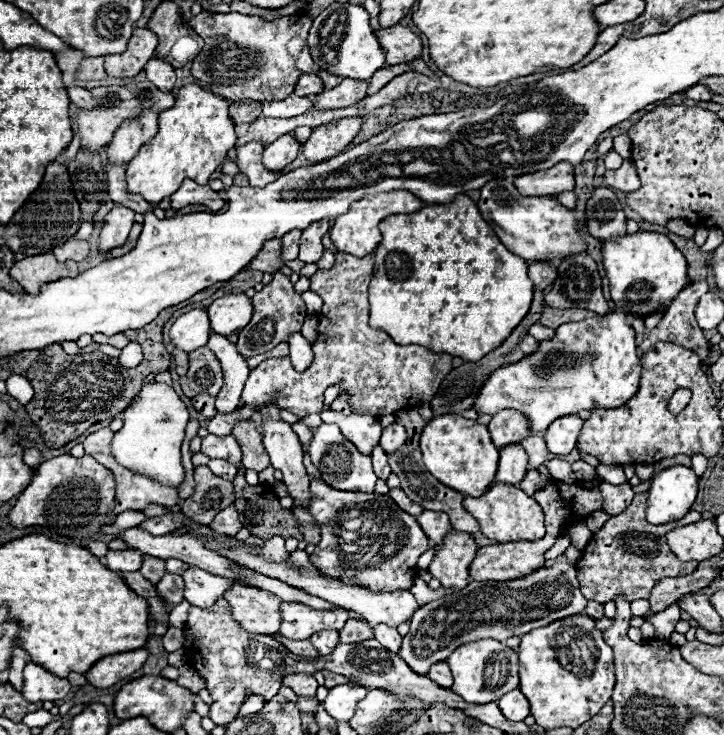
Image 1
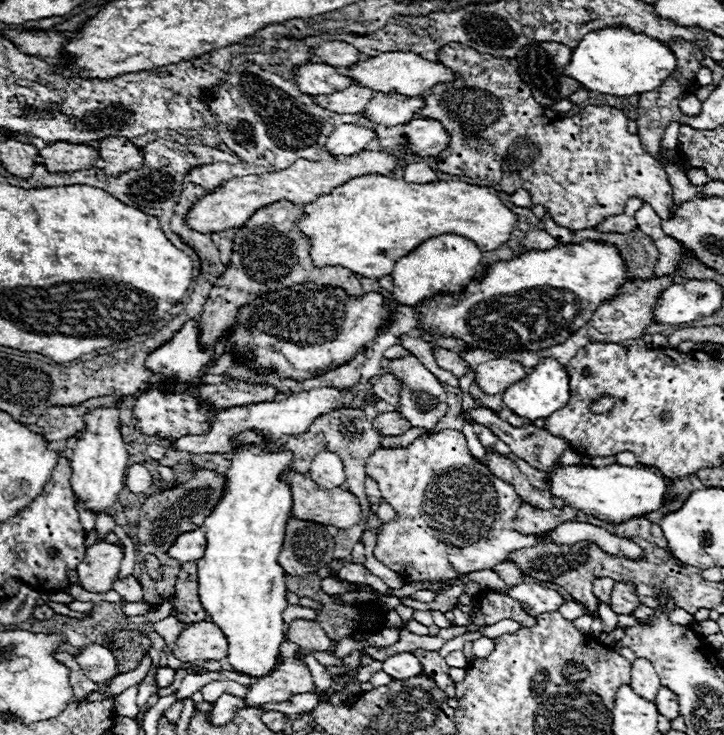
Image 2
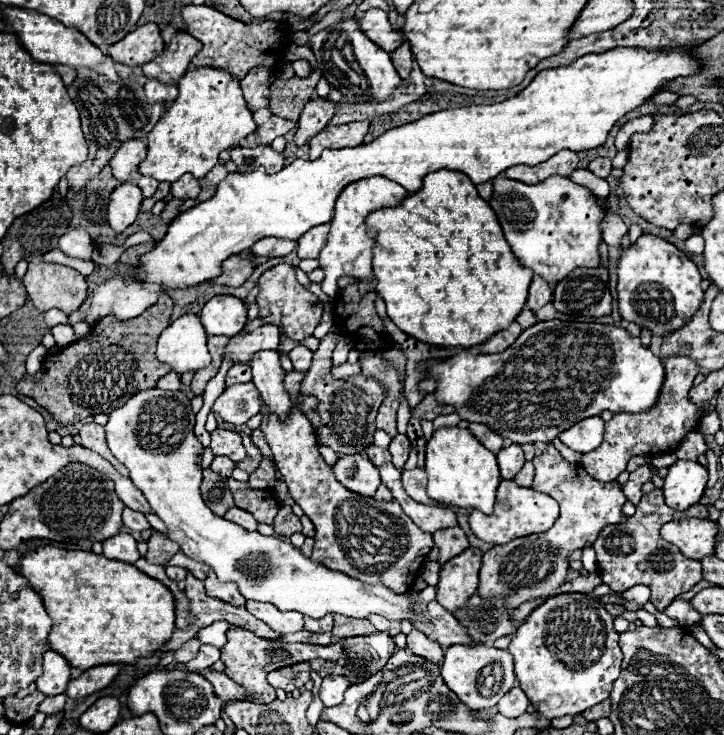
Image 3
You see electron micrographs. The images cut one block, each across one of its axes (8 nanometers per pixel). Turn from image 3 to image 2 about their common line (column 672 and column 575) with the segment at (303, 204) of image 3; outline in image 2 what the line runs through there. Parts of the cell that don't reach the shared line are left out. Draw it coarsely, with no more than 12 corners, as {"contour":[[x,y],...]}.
{"contour":[[592,30],[564,74],[590,92],[656,90],[676,70],[664,42]]}

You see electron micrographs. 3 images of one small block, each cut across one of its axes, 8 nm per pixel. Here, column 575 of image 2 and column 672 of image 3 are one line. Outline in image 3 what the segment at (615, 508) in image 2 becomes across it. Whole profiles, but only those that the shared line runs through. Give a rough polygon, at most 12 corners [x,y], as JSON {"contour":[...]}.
{"contour":[[678,460],[664,482],[666,504],[686,510],[702,498],[708,468]]}

